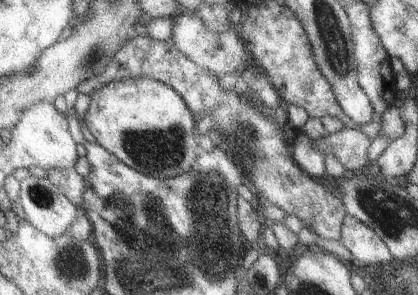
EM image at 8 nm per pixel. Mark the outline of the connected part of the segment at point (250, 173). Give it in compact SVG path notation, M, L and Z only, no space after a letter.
M134 34L119 46L97 76L79 82L75 90L87 95L95 88L111 83L111 80L129 76L146 77L171 88L183 100L196 122L211 116L214 122L209 134L216 140L215 145L243 170L243 178L255 199L263 198L286 215L299 218L305 228L323 239L339 240L340 226L346 213L338 196L322 180L311 178L299 170L283 137L283 126L265 118L249 98L231 87L230 81L185 58L169 39L159 41Z

